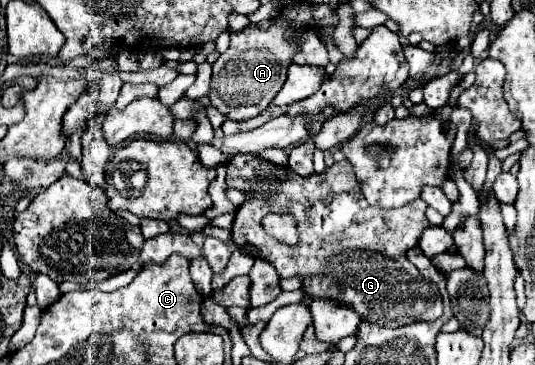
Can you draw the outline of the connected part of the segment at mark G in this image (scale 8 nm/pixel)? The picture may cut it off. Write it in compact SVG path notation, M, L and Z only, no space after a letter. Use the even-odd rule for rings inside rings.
M254 153L232 155L226 171L226 187L234 187L246 195L246 201L236 211L232 225L232 241L236 243L236 247L242 253L272 263L282 277L302 275L304 289L310 297L332 297L336 301L342 301L344 305L352 307L360 317L384 327L402 327L414 321L436 321L442 315L444 305L436 303L434 299L428 301L428 297L438 295L436 285L424 279L412 263L406 263L406 251L418 245L424 229L430 227L424 215L426 203L422 199L416 199L400 209L376 209L364 201L348 159L334 163L320 175L314 173L310 177L300 177L292 175L286 167L262 161ZM268 213L292 213L296 217L300 231L300 245L296 249L280 245L276 239L264 233L260 221Z

